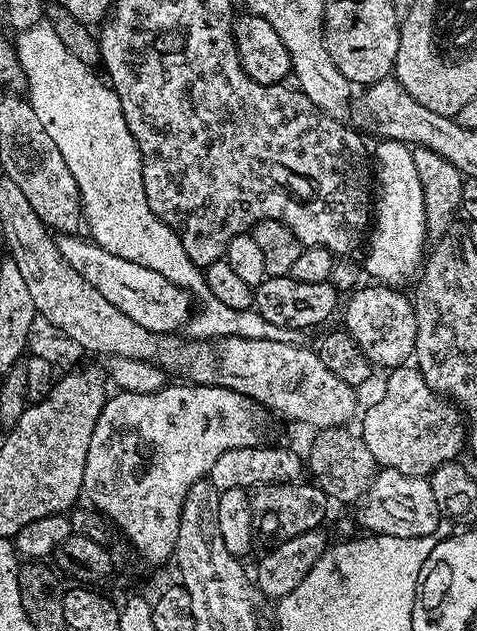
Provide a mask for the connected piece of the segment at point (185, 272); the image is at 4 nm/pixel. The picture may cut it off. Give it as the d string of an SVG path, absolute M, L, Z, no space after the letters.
M49 21L32 25L28 39L30 39L30 59L38 63L40 74L50 78L46 87L54 91L54 96L50 99L54 107L36 106L36 117L40 117L40 125L44 125L48 137L56 141L56 147L60 149L64 161L72 169L72 175L76 177L76 185L80 189L82 198L82 218L88 231L90 227L89 238L104 249L108 249L108 253L116 253L116 257L124 257L124 261L136 261L136 265L144 265L144 269L156 269L156 273L168 277L168 281L196 296L197 306L199 303L202 308L199 311L197 308L184 324L185 334L189 338L218 339L228 335L239 335L245 339L301 344L303 332L299 328L272 325L272 321L264 321L264 317L259 315L257 310L237 311L228 309L220 301L216 301L212 289L208 289L205 274L192 261L192 257L184 253L184 245L180 245L180 237L176 237L174 230L164 221L160 221L156 213L150 211L142 180L142 154L138 142L134 140L124 121L124 113L120 109L120 101L113 87L109 82L103 81L100 75L98 80L98 75L94 72L95 68L89 63L80 61L80 57L76 57L76 53L70 51L70 46L60 37L60 33L56 33L56 29Z

